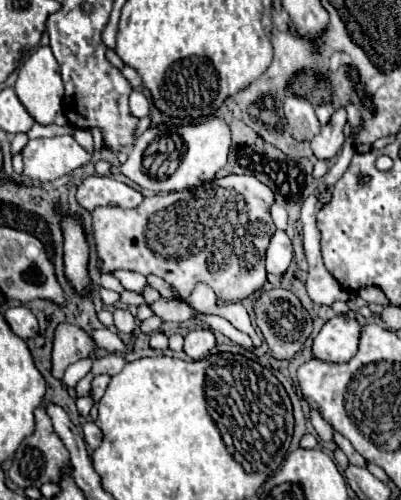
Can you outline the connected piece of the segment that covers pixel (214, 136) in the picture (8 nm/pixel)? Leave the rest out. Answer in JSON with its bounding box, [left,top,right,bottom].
[111,116,230,192]

